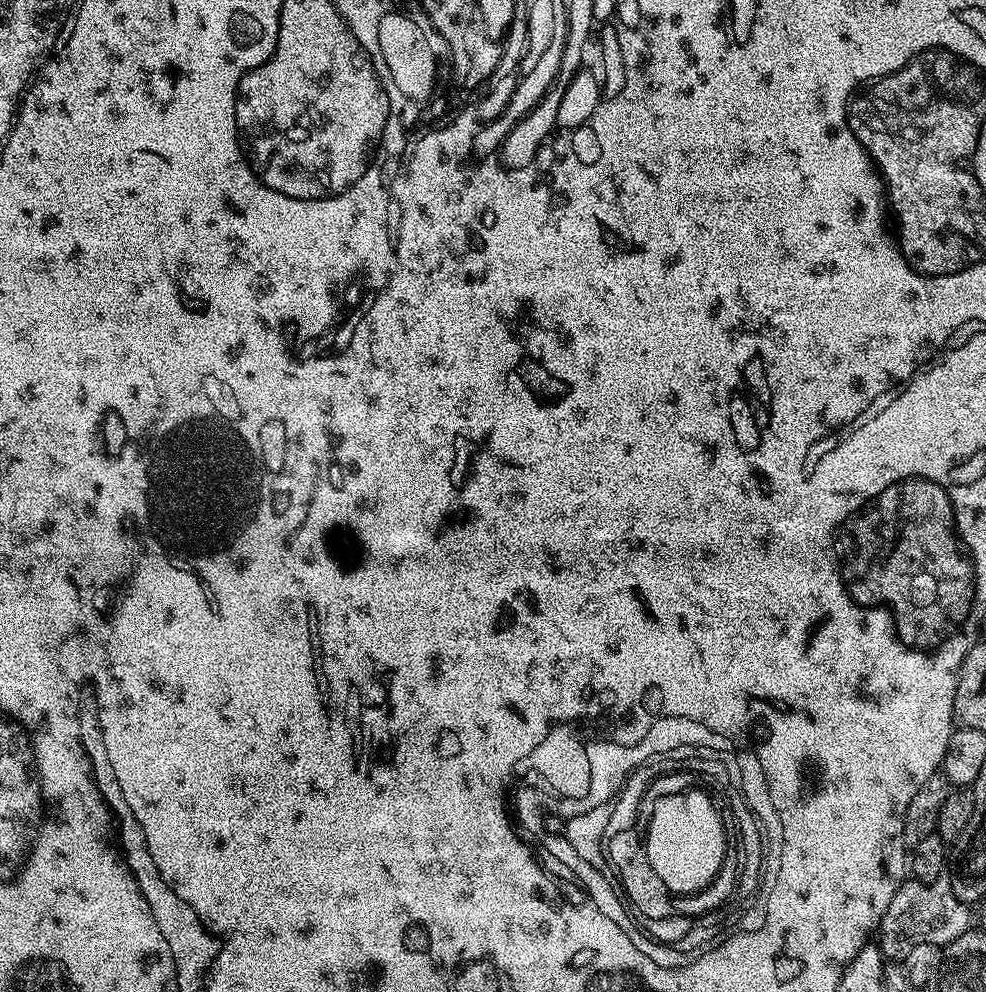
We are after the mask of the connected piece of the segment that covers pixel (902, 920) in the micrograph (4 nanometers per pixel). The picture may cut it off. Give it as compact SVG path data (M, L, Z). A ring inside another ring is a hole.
M905 879L898 886L894 898L890 898L890 906L880 920L878 929L878 947L885 957L892 962L903 961L906 954L914 946L923 944L939 944L946 946L954 942L962 933L969 931L968 912L969 905L963 904L952 893L951 887L943 883L924 884L921 880Z

